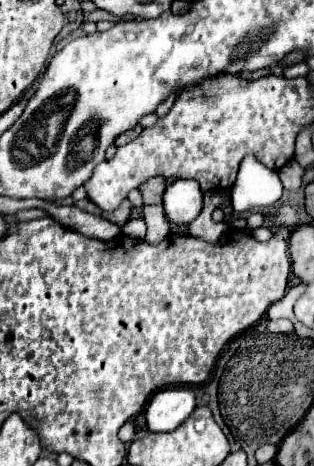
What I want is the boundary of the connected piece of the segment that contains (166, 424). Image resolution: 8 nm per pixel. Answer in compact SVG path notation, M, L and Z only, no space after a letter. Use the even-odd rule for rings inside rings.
M172 387L154 393L146 407L146 427L152 433L174 431L192 411L194 393L186 387Z

